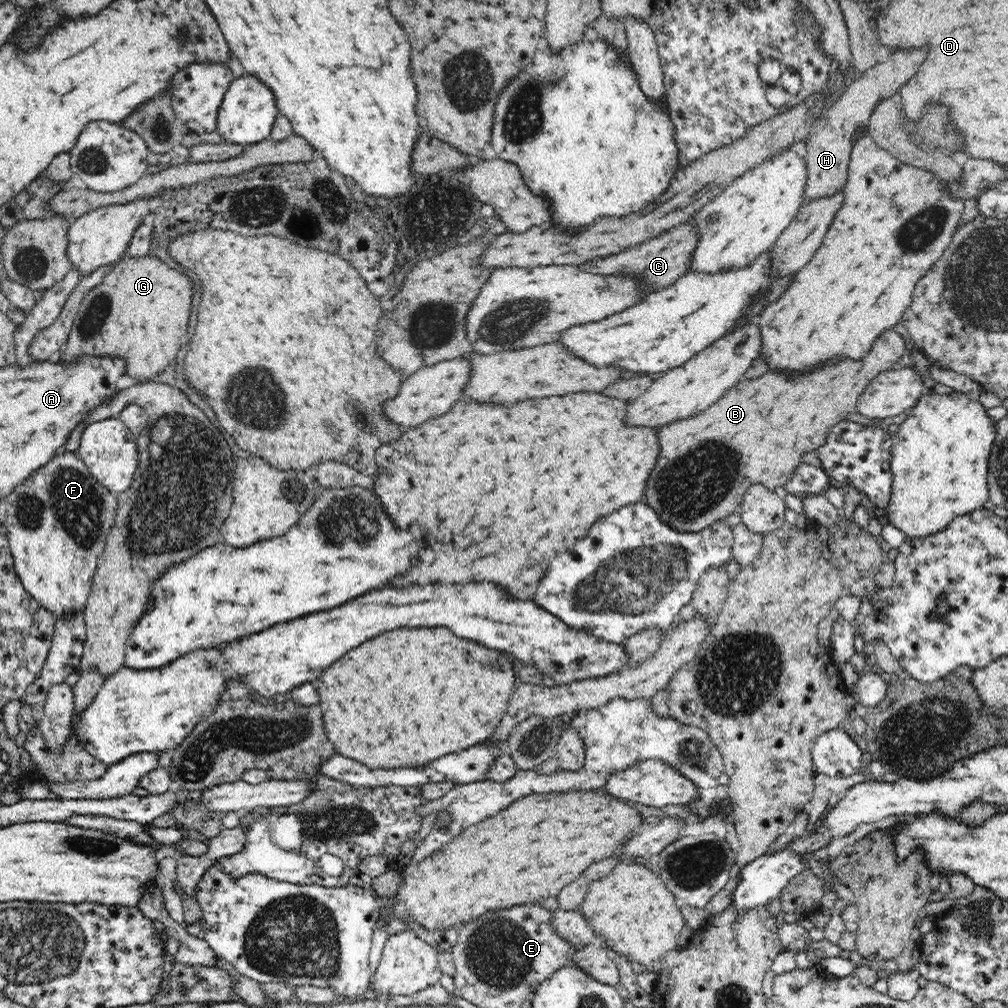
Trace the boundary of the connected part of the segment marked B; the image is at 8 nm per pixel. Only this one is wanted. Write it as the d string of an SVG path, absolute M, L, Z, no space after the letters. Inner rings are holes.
M888 329L878 338L878 342L874 342L874 346L872 346L872 350L868 352L868 356L862 358L862 360L858 360L858 362L854 362L854 360L842 360L840 364L826 366L826 368L822 368L822 370L814 370L812 374L804 374L804 376L796 376L796 378L788 378L788 376L782 376L782 374L774 374L774 372L770 374L770 372L768 372L768 374L764 374L764 376L760 376L760 378L740 380L736 385L730 388L726 394L723 394L722 398L719 398L700 414L659 427L656 434L658 436L658 444L660 444L660 454L658 454L656 466L654 466L654 470L652 470L650 478L648 478L646 492L644 492L648 506L658 513L658 518L662 523L666 523L666 525L670 526L674 531L678 533L695 533L711 525L713 522L723 521L728 518L735 511L736 504L744 497L746 489L753 484L764 485L764 487L771 491L776 490L782 492L785 484L793 475L793 472L798 470L800 464L804 464L804 456L813 450L822 448L822 446L826 444L826 440L828 440L830 430L839 422L846 421L849 414L857 412L859 396L865 391L870 381L881 372L896 367L897 361L901 356L904 356L905 353L907 353L907 350L904 345L904 340L896 332L892 331L892 329Z

